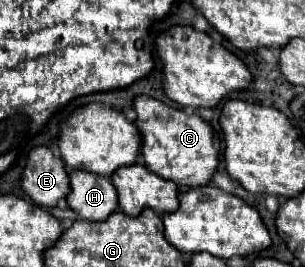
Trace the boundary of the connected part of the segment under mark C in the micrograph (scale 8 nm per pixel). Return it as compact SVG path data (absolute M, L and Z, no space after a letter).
M138 97L134 109L138 113L136 125L142 133L142 161L150 171L182 187L212 183L212 175L220 163L220 149L214 141L214 129L200 115L172 109L152 97Z

